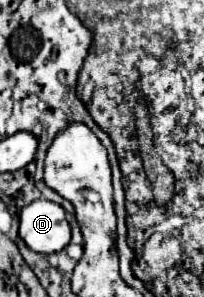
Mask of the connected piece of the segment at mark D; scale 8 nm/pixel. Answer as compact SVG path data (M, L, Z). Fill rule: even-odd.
M39 198L21 210L19 236L33 252L53 254L69 244L71 226L59 204Z

